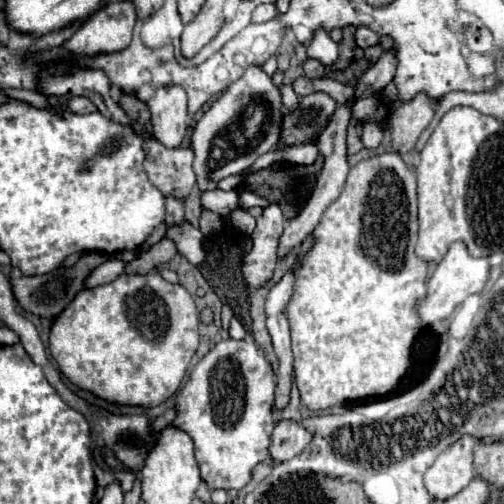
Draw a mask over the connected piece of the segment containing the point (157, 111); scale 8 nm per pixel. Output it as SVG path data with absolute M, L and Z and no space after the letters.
M179 86L157 88L153 100L147 104L151 112L153 136L167 148L177 148L191 124L187 114L187 94Z

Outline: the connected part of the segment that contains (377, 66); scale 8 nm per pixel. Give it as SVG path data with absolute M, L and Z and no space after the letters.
M395 48L385 50L383 56L361 76L361 80L357 82L355 92L359 92L359 96L373 96L375 92L383 90L393 80L395 68L397 68Z

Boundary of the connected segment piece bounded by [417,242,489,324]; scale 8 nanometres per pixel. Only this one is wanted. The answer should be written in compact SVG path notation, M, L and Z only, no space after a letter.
M451 244L445 258L437 264L433 276L427 282L427 294L417 302L417 314L425 324L445 320L467 296L479 294L489 278L489 262L487 258L473 258L469 256L465 244Z

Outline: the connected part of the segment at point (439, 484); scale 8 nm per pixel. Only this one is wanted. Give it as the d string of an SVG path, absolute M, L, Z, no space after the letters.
M463 436L437 456L433 466L423 476L425 490L435 500L447 500L455 496L475 478L473 448L479 442L481 440L475 440L473 436Z

